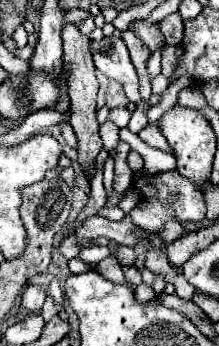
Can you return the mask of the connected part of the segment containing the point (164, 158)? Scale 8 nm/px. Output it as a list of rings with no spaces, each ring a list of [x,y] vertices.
[[[127,127],[120,129],[120,139],[126,141],[132,147],[132,151],[142,155],[144,171],[148,175],[156,175],[162,171],[174,171],[176,169],[176,157],[172,153],[150,147],[148,143],[144,143],[138,135],[134,135]]]

